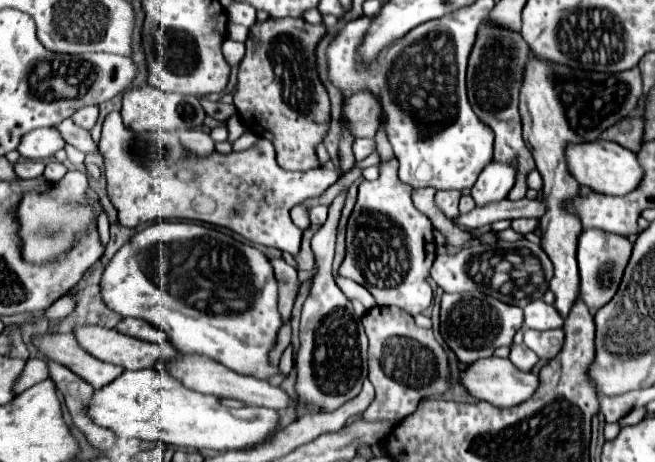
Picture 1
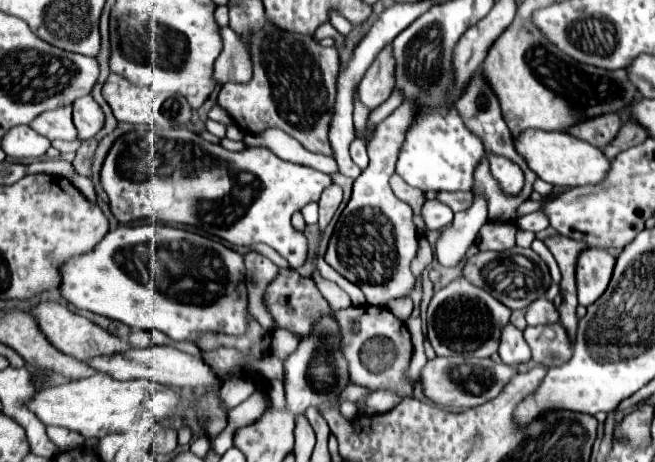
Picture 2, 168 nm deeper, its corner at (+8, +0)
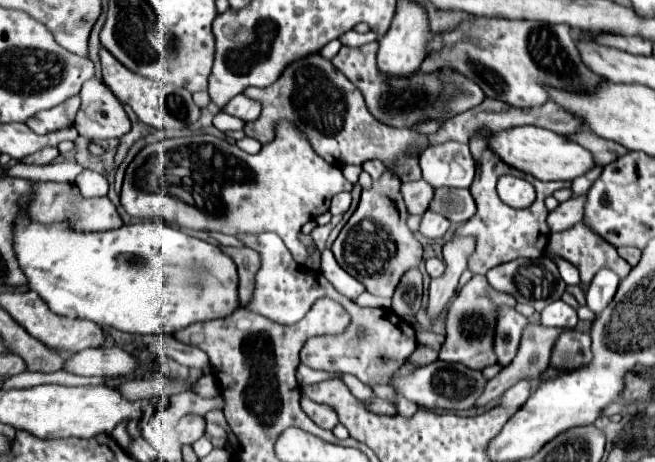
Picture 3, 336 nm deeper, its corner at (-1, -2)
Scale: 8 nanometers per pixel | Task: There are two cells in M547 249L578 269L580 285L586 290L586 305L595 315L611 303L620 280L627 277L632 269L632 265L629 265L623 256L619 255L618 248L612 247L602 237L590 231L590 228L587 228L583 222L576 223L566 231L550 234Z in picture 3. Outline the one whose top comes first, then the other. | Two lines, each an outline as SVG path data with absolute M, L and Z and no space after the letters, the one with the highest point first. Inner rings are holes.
M583 222L576 223L575 226L567 228L566 231L550 234L547 249L551 250L552 254L565 259L578 269L580 285L585 290L589 288L593 276L601 269L612 268L620 280L627 277L627 274L631 272L632 269L632 265L629 265L629 263L623 259L623 256L619 255L618 248L612 247L612 245L602 239L602 237L590 231L590 228L587 228Z
M604 268L598 271L585 292L587 307L595 315L599 314L604 307L611 303L619 283L620 278L612 268Z

